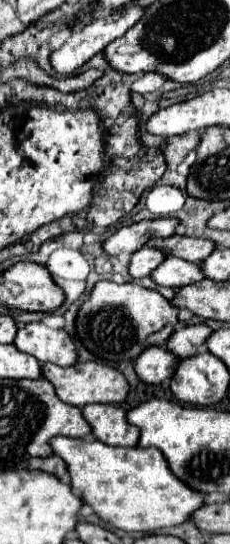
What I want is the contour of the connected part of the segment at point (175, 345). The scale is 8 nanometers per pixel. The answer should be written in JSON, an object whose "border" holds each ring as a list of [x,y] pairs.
{"border":[[[206,323],[186,325],[186,327],[172,333],[166,347],[180,359],[190,357],[190,355],[196,355],[204,347],[204,343],[210,335],[212,335],[212,329]]]}

